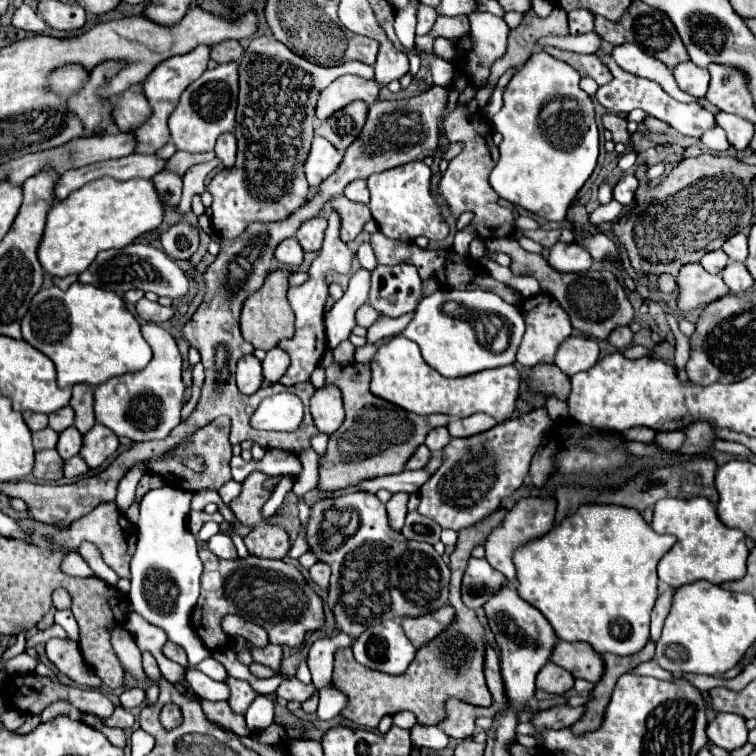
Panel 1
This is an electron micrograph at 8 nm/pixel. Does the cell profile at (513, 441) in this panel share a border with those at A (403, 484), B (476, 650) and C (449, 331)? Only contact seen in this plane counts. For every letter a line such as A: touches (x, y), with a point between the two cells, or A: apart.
A: touches (424, 483)
B: touches (481, 520)
C: apart

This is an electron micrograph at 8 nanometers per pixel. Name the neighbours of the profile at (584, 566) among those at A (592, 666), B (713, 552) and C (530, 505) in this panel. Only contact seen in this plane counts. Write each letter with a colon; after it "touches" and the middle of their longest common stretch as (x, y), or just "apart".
A: touches (582, 641)
B: touches (668, 549)
C: touches (525, 545)

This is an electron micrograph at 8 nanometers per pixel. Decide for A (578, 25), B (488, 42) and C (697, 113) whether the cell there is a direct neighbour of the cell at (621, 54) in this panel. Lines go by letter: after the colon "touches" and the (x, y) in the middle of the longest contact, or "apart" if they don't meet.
A: apart
B: apart
C: touches (651, 80)

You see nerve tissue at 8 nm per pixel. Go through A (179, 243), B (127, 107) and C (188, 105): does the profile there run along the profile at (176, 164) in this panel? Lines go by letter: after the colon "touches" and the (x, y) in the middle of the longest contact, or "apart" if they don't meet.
A: apart
B: apart
C: touches (195, 152)

